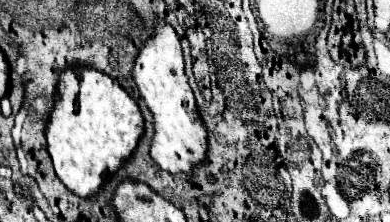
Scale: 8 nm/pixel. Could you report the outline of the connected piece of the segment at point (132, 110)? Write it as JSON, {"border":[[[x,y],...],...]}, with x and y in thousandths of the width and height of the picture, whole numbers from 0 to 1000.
{"border":[[[213,302],[208,347],[192,320],[156,329],[146,455],[115,599],[146,797],[197,887],[228,896],[259,860],[264,788],[295,788],[346,698],[372,599],[372,536],[305,374],[238,302]]]}

